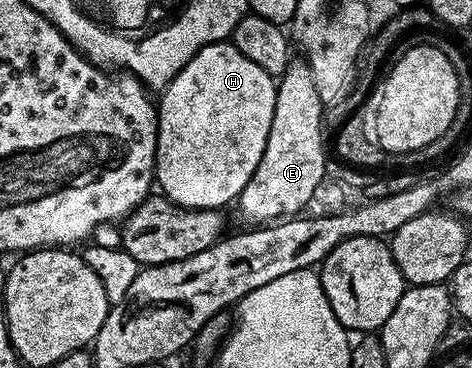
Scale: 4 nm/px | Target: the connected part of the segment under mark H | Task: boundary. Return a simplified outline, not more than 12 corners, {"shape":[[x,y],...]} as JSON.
{"shape":[[209,44],[164,89],[155,181],[233,203],[263,157],[275,77]]}

